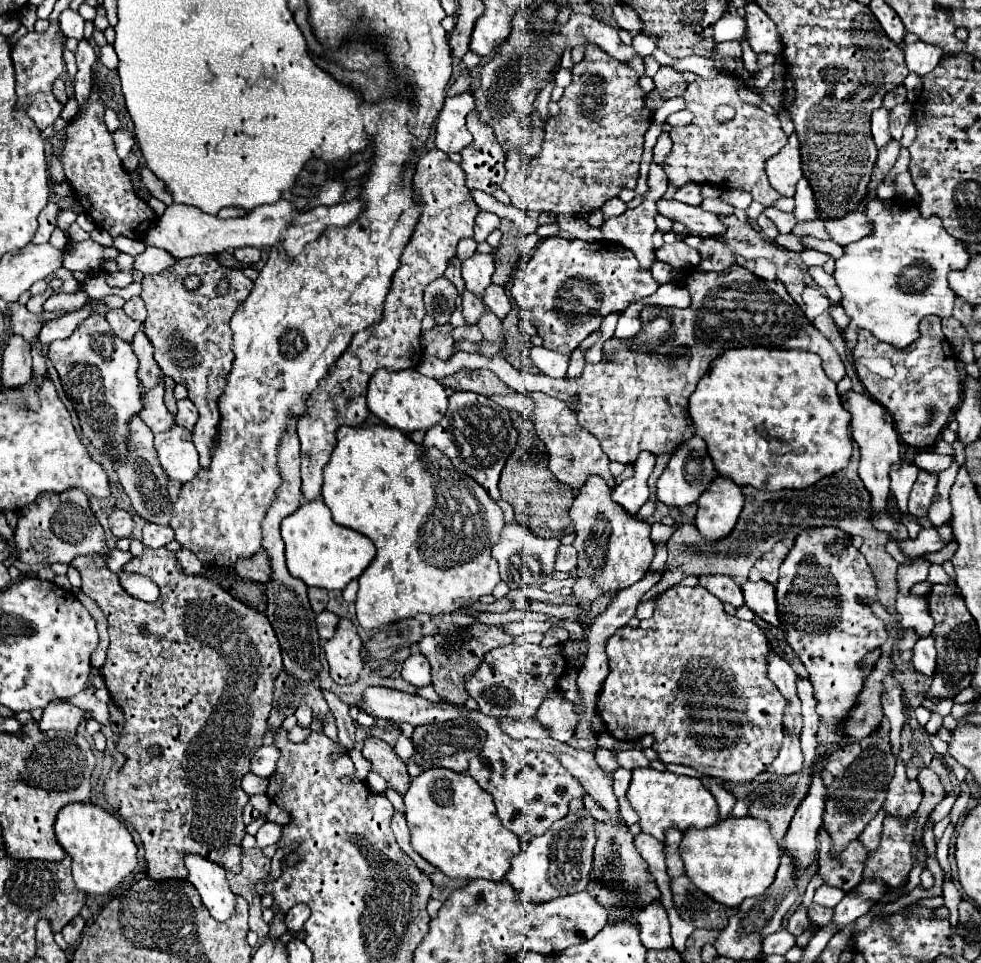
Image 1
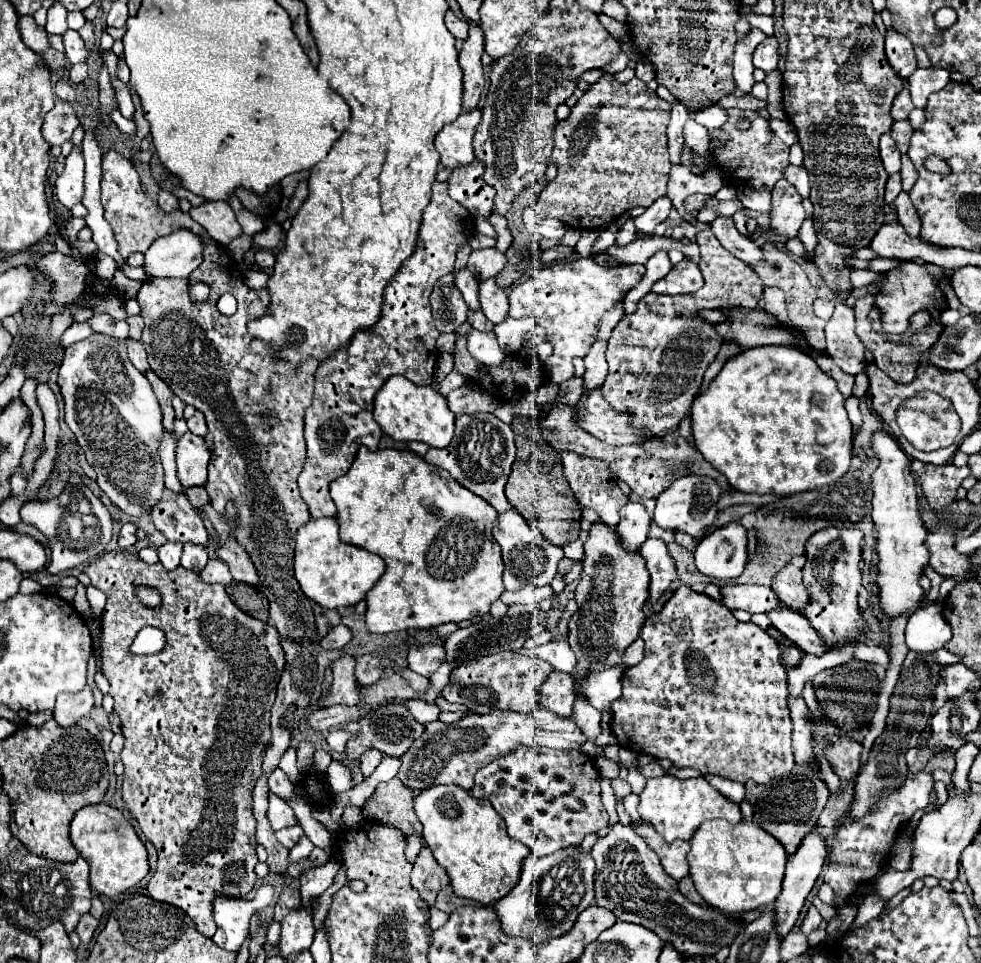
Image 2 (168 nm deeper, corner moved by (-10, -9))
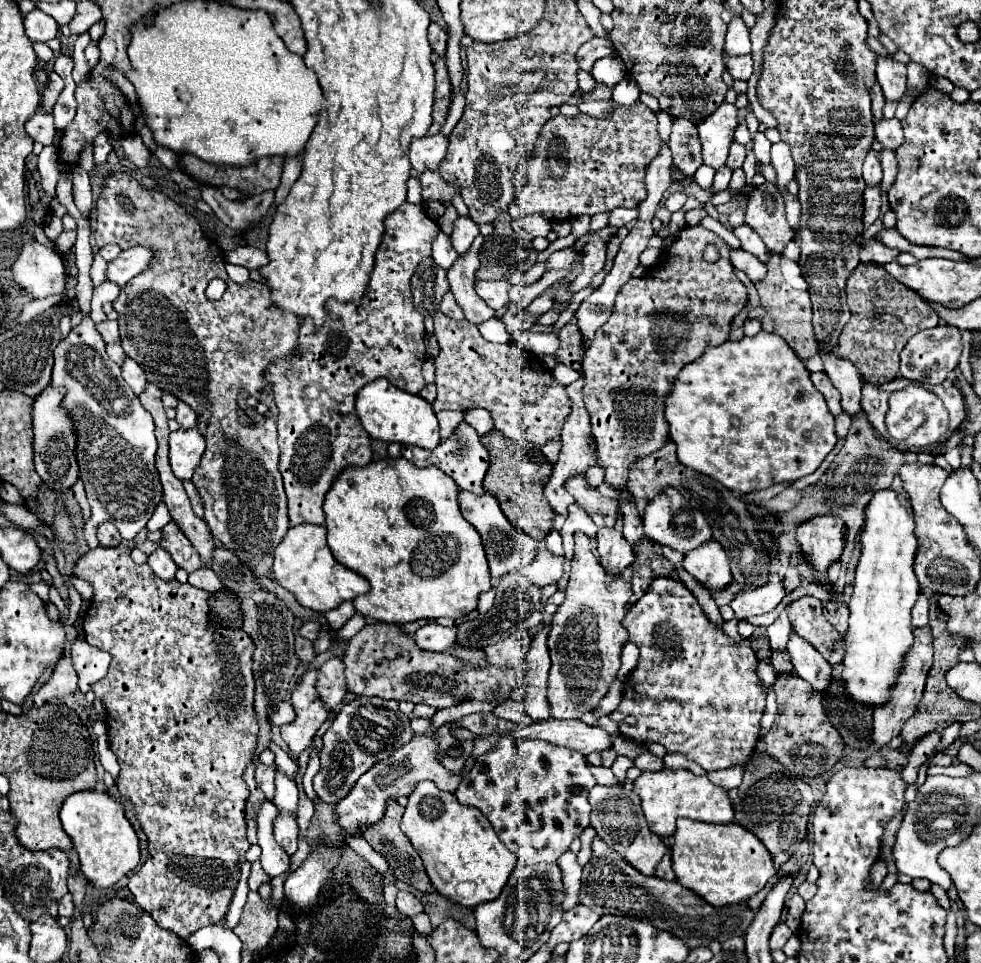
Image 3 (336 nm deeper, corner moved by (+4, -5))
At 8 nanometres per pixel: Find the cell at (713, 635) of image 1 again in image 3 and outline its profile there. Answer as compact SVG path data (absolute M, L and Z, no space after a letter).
M675 578L653 580L647 594L629 608L623 626L629 630L629 642L641 650L641 656L623 682L625 694L619 708L609 714L609 718L619 724L619 734L641 746L653 742L663 744L669 754L683 754L707 772L725 770L731 764L747 766L753 762L755 756L759 756L757 746L765 712L765 688L757 676L759 658L751 648L751 640L743 638L741 642L733 642L723 632L723 624L713 624L697 598Z

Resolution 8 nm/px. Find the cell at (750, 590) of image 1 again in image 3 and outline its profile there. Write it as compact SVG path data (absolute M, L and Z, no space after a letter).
M791 632L787 642L787 652L791 656L791 664L803 680L807 680L813 690L823 692L831 680L831 664L801 636Z

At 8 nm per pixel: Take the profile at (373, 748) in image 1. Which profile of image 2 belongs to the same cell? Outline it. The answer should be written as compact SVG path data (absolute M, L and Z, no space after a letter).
M393 778L377 786L373 798L365 802L363 814L375 822L401 830L407 838L411 834L421 836L423 828L413 812L413 798L415 794L409 788L403 788L403 784L399 784L399 778Z

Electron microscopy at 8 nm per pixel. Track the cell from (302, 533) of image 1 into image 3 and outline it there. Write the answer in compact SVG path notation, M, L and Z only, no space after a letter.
M299 524L289 528L281 544L275 548L273 578L279 586L289 590L301 606L321 614L337 608L345 600L353 600L355 596L369 592L369 582L365 582L359 572L345 568L333 558L325 540L325 526L317 524Z

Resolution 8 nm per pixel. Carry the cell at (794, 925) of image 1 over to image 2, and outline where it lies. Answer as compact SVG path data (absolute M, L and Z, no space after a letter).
M809 906L807 916L805 916L803 924L801 924L801 932L803 932L803 934L811 934L813 930L817 930L817 928L819 928L821 920L823 920L823 918L821 918L821 914L817 912L817 908L815 908L815 906Z

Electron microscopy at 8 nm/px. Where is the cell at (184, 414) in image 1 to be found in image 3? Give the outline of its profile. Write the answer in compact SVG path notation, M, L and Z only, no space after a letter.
M179 402L177 404L177 418L175 420L179 422L181 428L195 428L195 424L197 424L195 412L185 402Z

